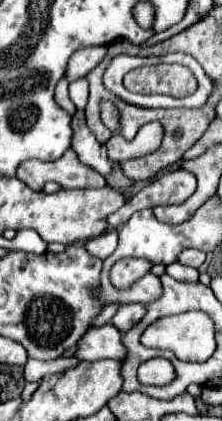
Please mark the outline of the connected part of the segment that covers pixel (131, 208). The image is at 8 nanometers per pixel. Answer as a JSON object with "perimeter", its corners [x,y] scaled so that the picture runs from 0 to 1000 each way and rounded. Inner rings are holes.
{"perimeter":[[[824,401],[797,406],[761,406],[734,411],[716,420],[689,425],[680,435],[635,449],[572,482],[518,501],[509,511],[491,511],[482,534],[500,539],[536,539],[554,534],[608,501],[635,496],[689,496],[707,487],[761,487],[761,482],[815,482],[833,477],[860,458],[878,454],[878,420]],[[797,463],[797,468],[779,468]]]}

